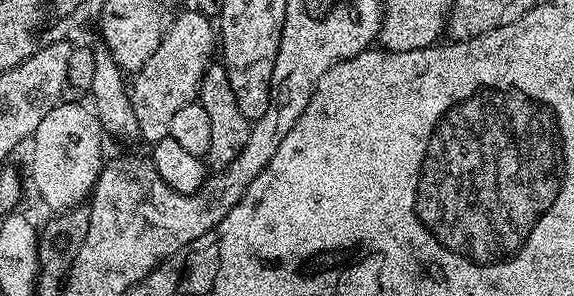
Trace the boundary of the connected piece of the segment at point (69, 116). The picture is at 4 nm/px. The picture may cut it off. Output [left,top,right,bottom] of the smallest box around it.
[30,103,104,212]

